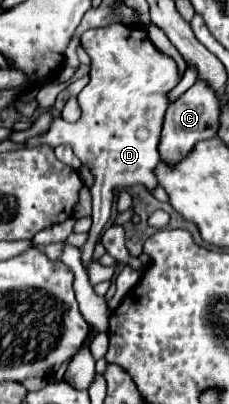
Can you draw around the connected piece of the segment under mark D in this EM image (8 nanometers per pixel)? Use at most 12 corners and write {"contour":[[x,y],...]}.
{"contour":[[89,29],[81,119],[29,147],[71,143],[95,175],[87,269],[113,189],[157,187],[175,61],[145,29]]}

